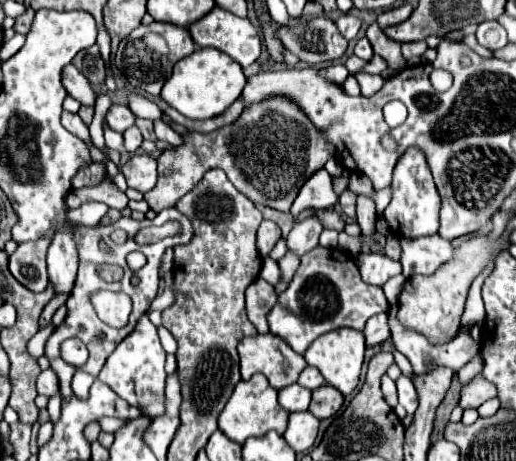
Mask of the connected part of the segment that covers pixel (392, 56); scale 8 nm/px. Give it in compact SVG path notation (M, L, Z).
M376 22L368 28L368 40L370 40L372 48L374 48L374 54L382 56L394 72L406 68L406 60L404 60L404 56L402 56L402 52L400 52L400 44L394 42L394 40L390 40L390 38L380 30L380 26L378 26Z

